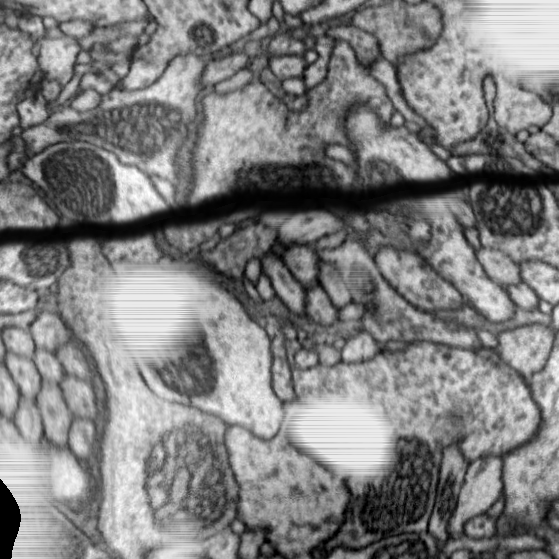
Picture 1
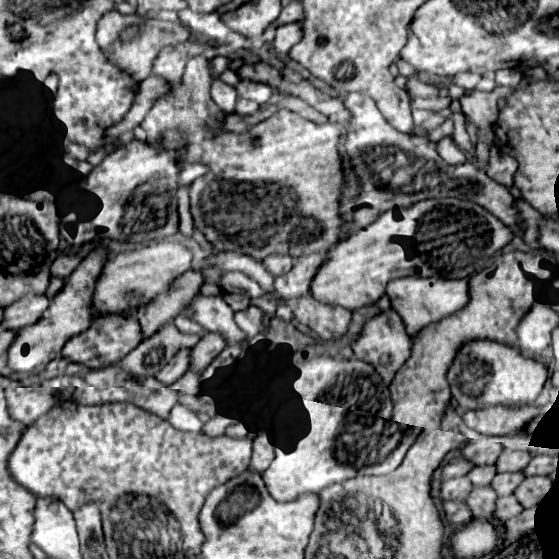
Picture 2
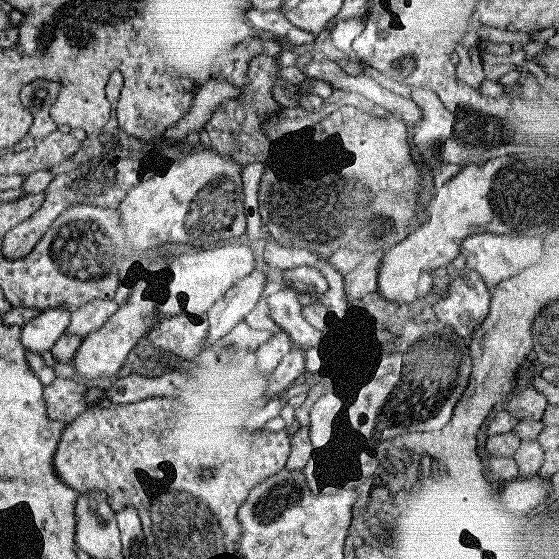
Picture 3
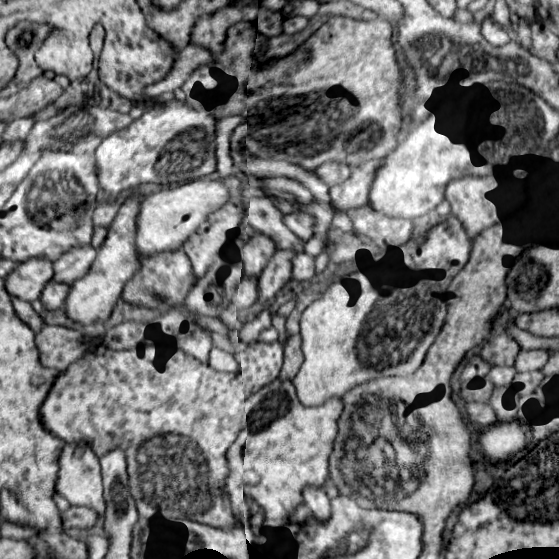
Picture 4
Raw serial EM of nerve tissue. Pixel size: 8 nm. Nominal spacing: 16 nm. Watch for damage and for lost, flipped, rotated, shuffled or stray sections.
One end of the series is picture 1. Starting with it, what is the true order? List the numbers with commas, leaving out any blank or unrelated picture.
1, 2, 4, 3

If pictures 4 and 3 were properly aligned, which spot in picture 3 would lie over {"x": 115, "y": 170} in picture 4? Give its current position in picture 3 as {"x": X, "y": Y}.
{"x": 144, "y": 224}

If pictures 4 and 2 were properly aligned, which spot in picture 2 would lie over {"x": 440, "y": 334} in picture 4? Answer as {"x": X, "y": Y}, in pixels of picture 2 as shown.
{"x": 420, "y": 434}

